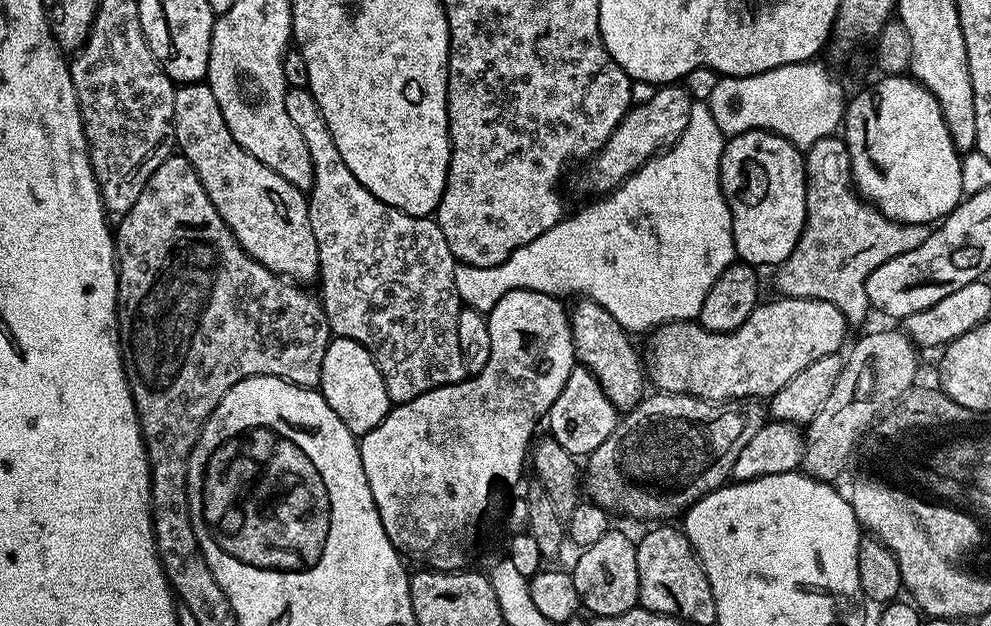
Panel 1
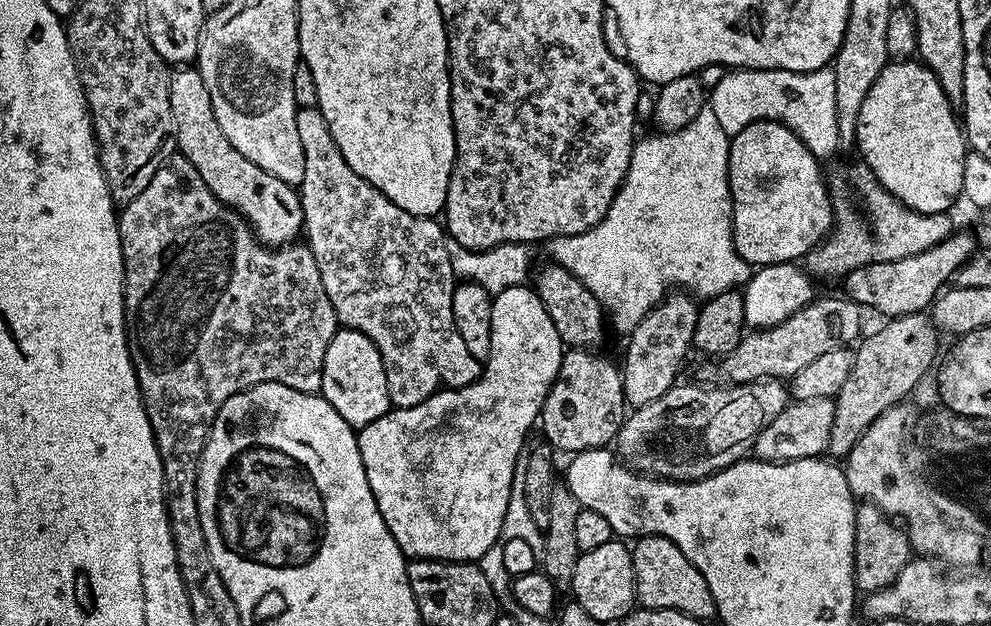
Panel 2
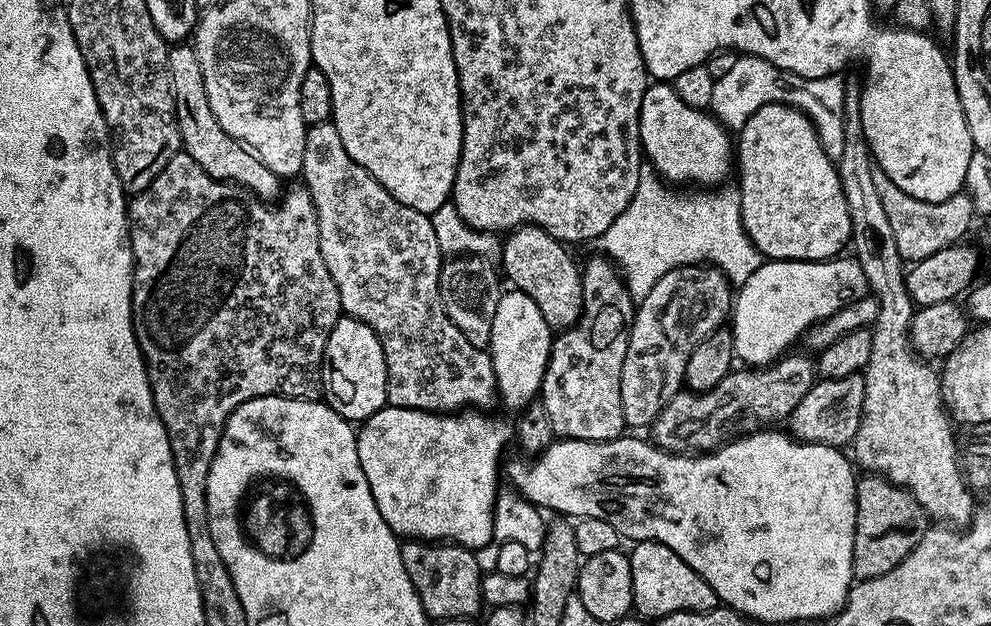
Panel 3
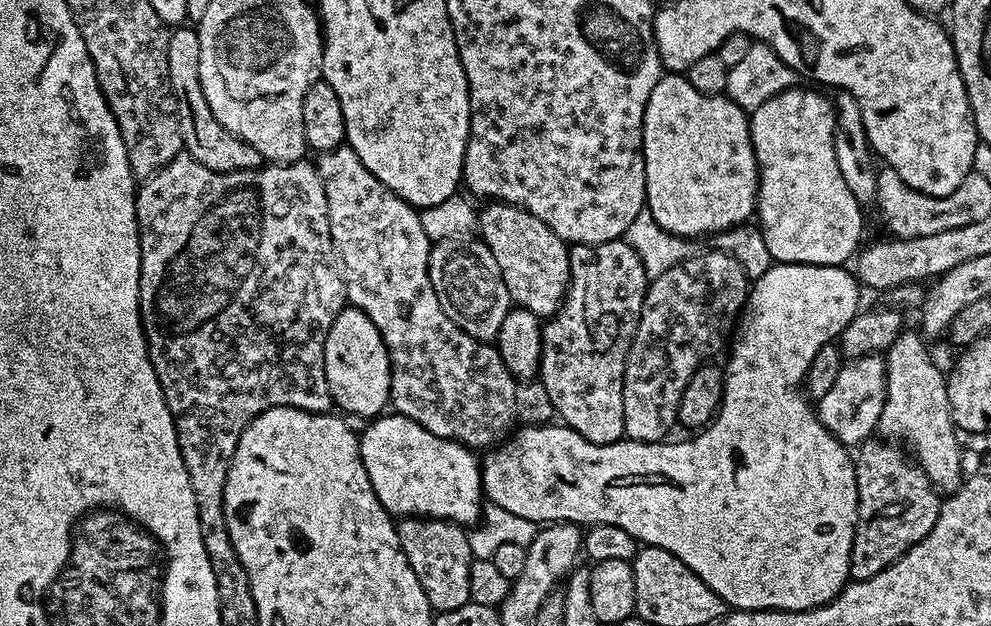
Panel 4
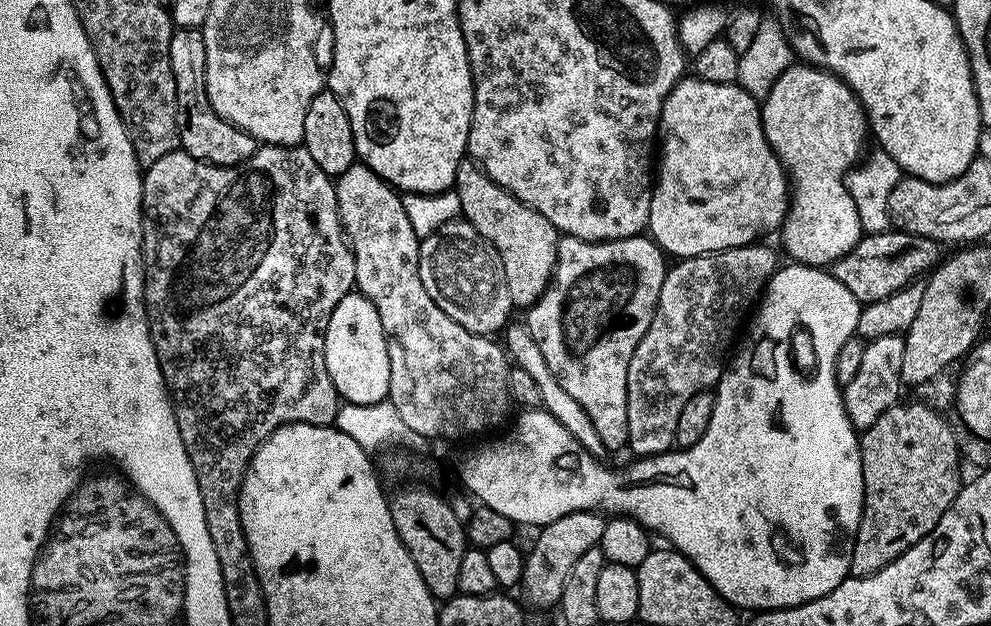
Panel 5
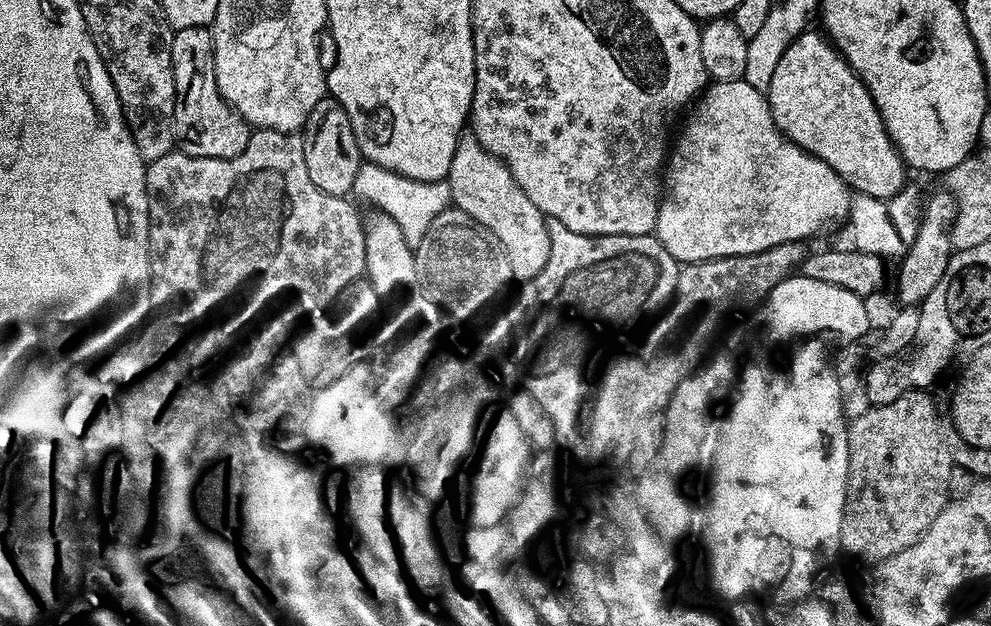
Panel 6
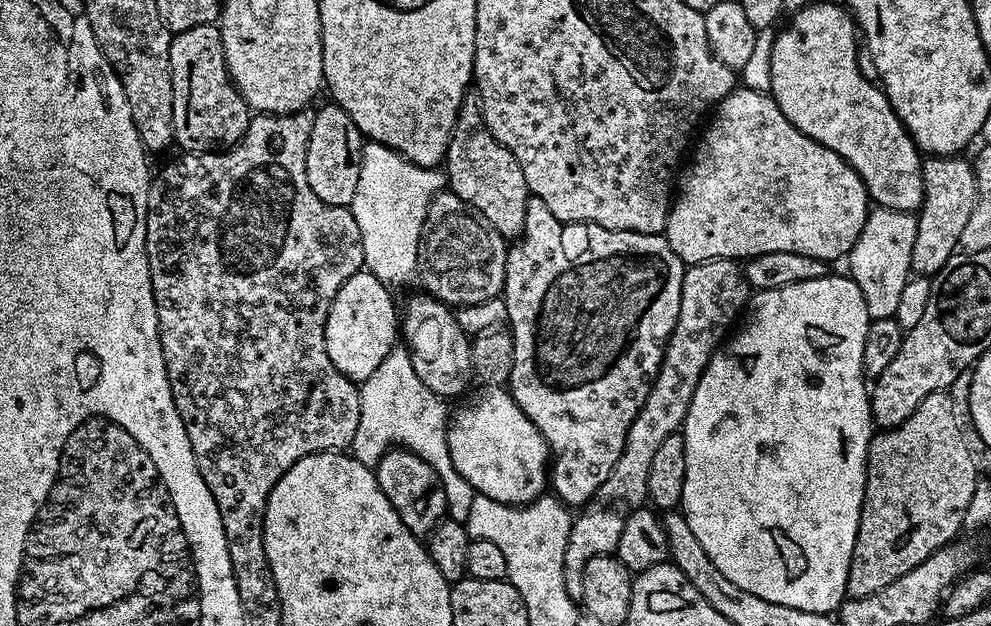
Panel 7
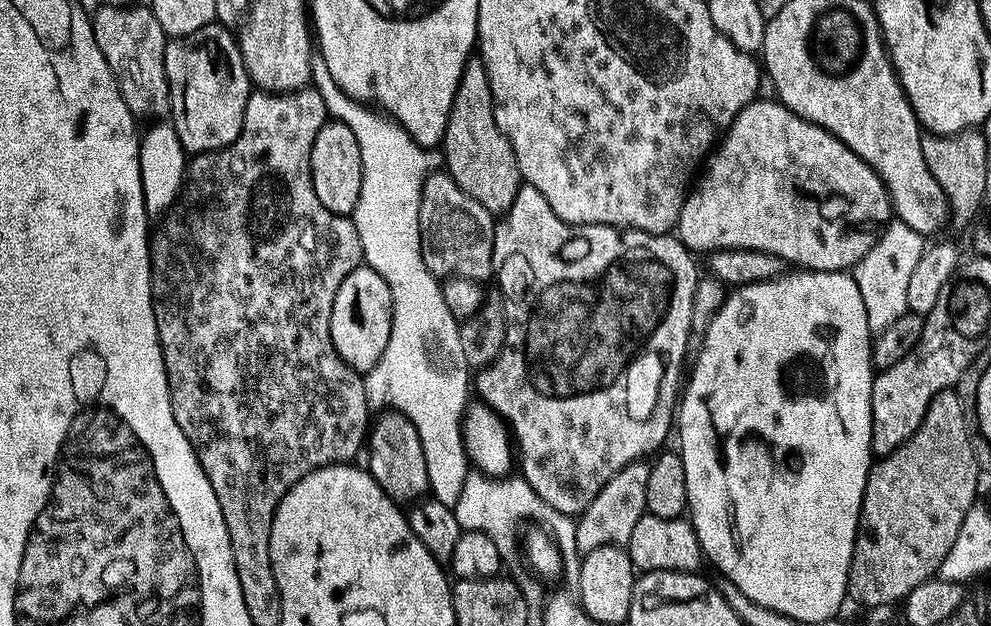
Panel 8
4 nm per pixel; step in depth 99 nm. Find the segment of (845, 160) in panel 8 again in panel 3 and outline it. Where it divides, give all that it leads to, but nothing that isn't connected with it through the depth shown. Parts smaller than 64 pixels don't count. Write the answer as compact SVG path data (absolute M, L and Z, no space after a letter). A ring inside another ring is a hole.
M652 82L642 94L640 107L640 147L643 155L653 164L655 175L663 178L669 185L696 184L692 186L720 186L734 172L734 140L729 129L725 128L715 116L703 108L686 106L676 92L675 87L668 82Z

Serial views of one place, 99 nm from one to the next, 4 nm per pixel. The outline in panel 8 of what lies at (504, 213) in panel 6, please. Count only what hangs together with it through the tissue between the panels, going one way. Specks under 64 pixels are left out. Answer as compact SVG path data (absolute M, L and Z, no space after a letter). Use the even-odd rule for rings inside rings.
M470 58L462 70L442 141L442 164L454 182L488 212L503 214L510 210L522 183L518 158L514 158L510 142L494 122L490 78L486 78L486 66L478 58Z

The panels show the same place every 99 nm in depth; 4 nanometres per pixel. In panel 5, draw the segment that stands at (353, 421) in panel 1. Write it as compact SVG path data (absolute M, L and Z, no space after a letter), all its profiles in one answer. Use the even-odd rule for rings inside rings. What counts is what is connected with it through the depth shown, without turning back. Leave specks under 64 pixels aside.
M347 292L334 306L324 335L324 357L330 382L334 382L341 401L350 404L377 404L388 399L390 358L388 335L382 330L382 318L370 298L361 292Z

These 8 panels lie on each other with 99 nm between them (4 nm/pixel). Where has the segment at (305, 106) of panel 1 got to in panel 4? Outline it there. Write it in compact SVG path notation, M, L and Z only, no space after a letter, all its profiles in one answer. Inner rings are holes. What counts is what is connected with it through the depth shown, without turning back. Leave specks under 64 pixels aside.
M352 148L328 149L319 157L318 167L326 190L330 234L347 273L344 282L347 303L361 308L366 318L374 322L388 351L388 364L392 367L391 407L430 430L430 434L457 440L473 450L491 450L503 444L518 424L515 410L518 381L510 374L506 362L502 362L499 347L464 333L442 310L428 273L433 241L422 230L420 212L378 182Z

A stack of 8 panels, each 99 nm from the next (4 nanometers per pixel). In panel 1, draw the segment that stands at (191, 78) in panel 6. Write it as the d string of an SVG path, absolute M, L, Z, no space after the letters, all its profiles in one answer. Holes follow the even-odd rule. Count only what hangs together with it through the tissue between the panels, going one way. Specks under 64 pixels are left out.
M206 82L181 84L177 87L174 94L174 126L179 155L187 158L190 166L194 166L210 202L214 202L214 210L218 210L242 250L246 250L246 254L254 257L259 264L280 276L296 282L315 281L320 271L320 259L314 230L310 230L307 195L301 189L290 186L282 174L258 162L254 154L250 154L236 141L226 126L226 118L222 118L222 109L218 107L218 98L214 98L214 90L210 90Z

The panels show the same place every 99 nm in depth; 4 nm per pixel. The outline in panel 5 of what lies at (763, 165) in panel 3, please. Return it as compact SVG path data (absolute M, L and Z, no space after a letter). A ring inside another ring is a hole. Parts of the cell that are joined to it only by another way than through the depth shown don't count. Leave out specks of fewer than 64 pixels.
M794 62L780 75L778 82L774 82L770 94L763 97L760 117L768 145L780 159L780 165L786 169L790 181L788 215L784 217L782 225L784 248L792 255L789 257L795 263L831 266L838 258L846 255L862 235L854 198L850 198L844 185L844 173L853 167L855 160L852 159L865 151L864 139L870 136L864 107L860 99L848 89L848 85L833 72L813 68L811 64Z

